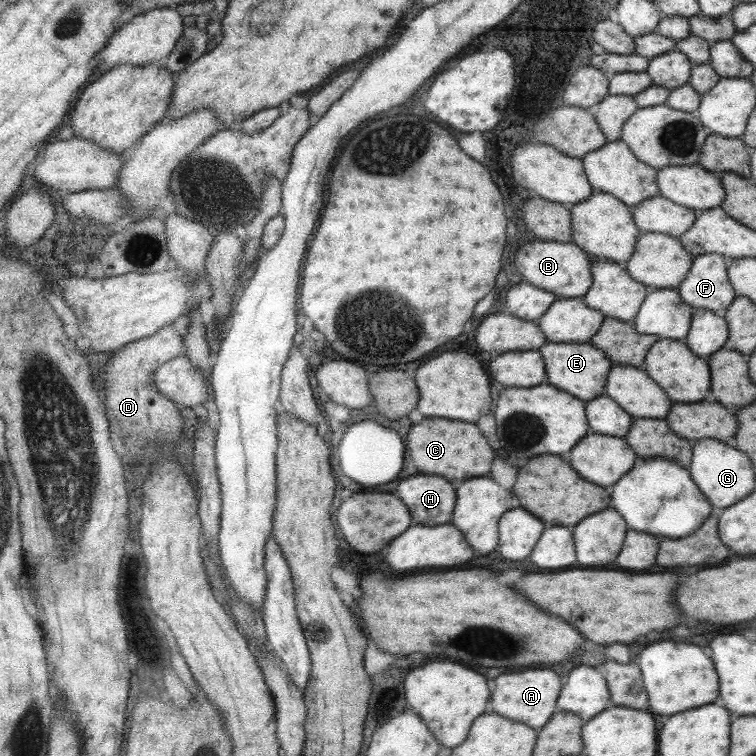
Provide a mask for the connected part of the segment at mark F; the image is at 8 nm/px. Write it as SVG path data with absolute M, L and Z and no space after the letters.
M715 253L693 257L691 268L678 286L681 301L695 309L725 310L736 297L727 276L731 261L731 257Z

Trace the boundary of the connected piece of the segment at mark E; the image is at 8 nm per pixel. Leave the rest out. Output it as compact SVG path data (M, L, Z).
M546 342L538 351L544 360L547 383L555 386L556 389L565 390L567 394L584 402L603 395L609 368L613 365L603 351L589 342Z

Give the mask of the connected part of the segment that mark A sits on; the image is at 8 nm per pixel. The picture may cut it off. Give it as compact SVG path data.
M523 670L515 674L499 674L495 680L495 688L491 692L489 704L493 706L493 712L509 718L513 722L523 722L531 728L541 728L551 718L557 706L557 697L561 690L561 680L553 670Z

